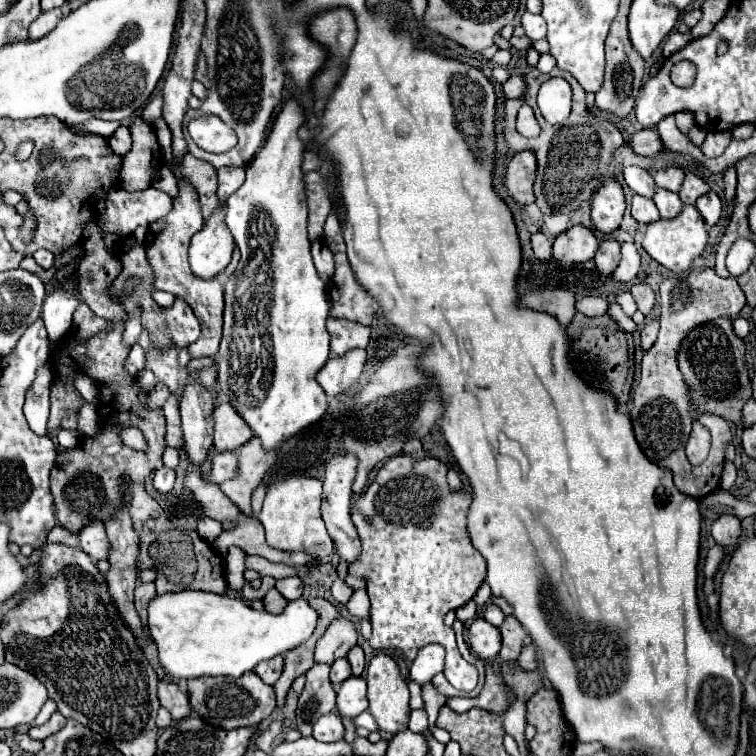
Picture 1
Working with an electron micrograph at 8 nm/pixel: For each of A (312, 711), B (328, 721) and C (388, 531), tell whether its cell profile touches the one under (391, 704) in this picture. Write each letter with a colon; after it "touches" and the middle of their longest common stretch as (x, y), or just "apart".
A: apart
B: apart
C: touches (384, 651)

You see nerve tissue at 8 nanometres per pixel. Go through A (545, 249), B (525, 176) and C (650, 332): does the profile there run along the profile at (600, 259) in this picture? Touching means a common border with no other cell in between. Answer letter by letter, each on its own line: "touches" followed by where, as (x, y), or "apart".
A: apart
B: apart
C: apart

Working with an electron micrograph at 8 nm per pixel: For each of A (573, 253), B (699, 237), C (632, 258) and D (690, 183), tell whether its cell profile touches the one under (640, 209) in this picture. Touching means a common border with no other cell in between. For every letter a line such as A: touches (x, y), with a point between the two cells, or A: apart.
A: apart
B: touches (651, 222)
C: apart
D: apart

